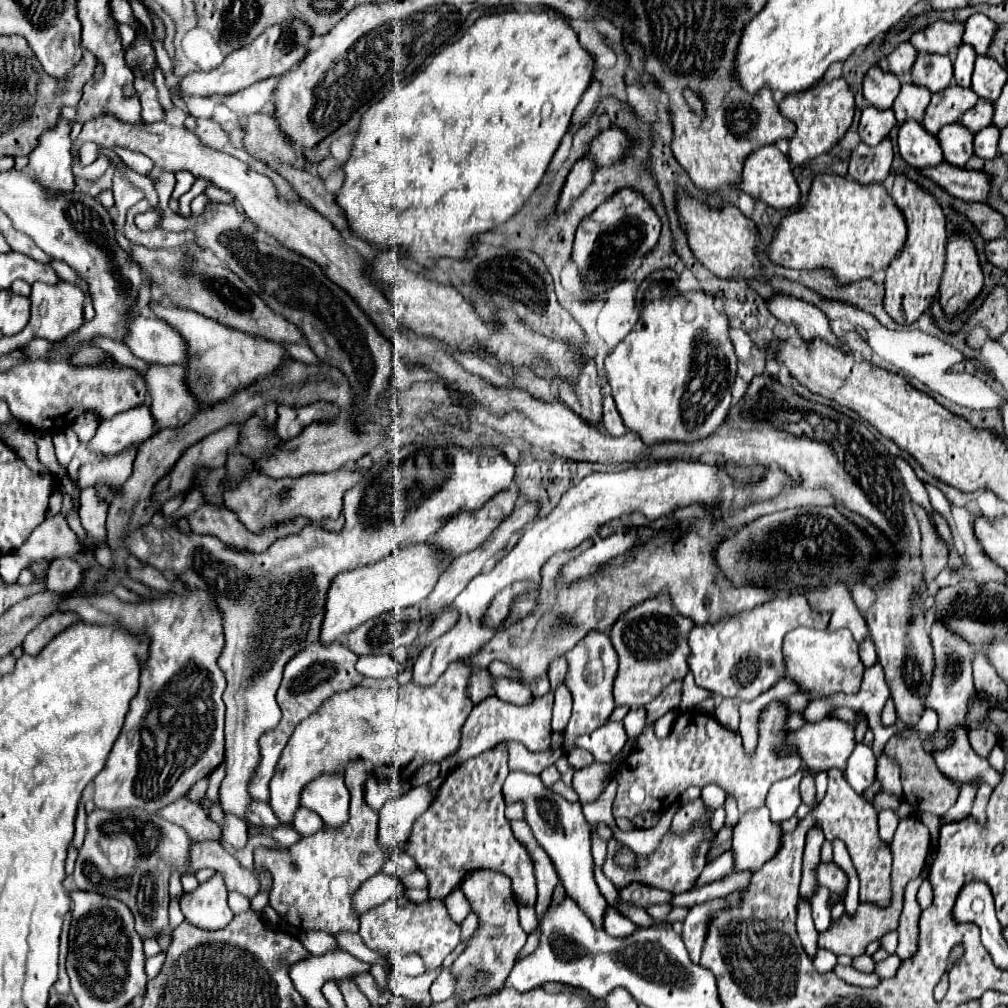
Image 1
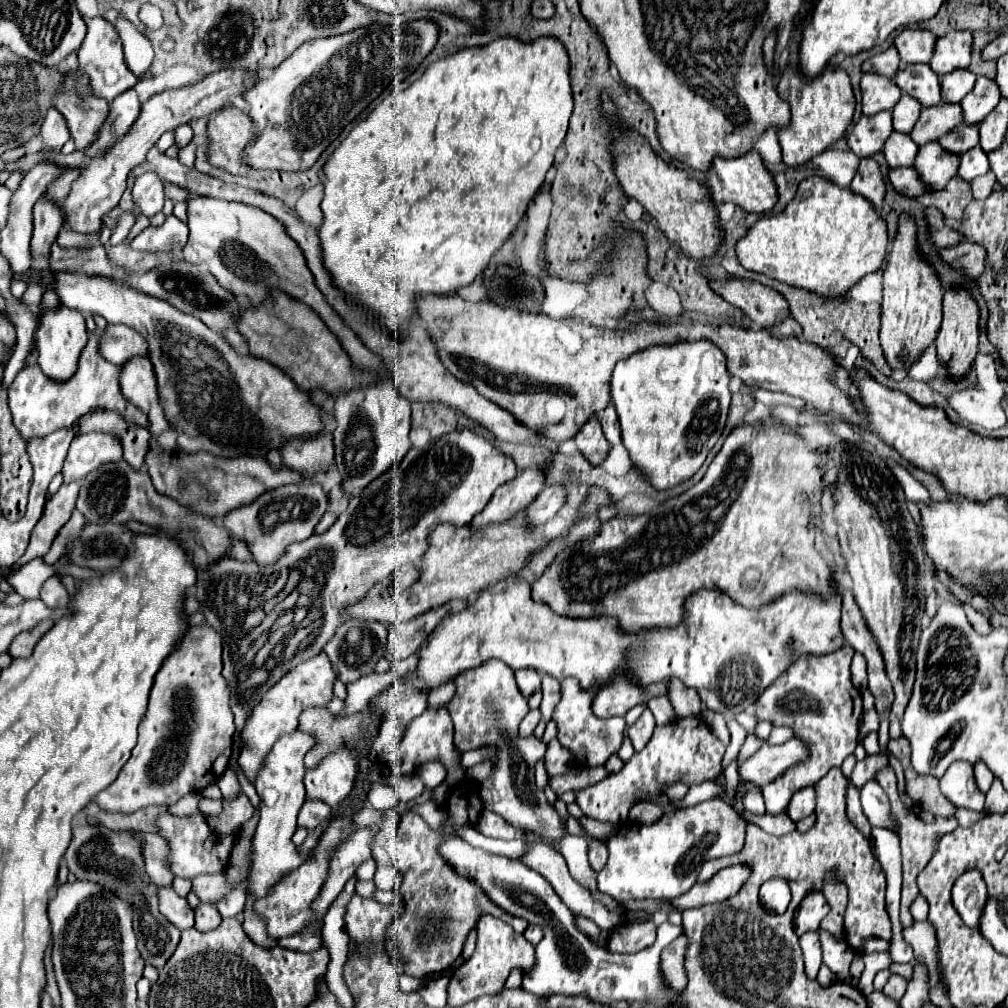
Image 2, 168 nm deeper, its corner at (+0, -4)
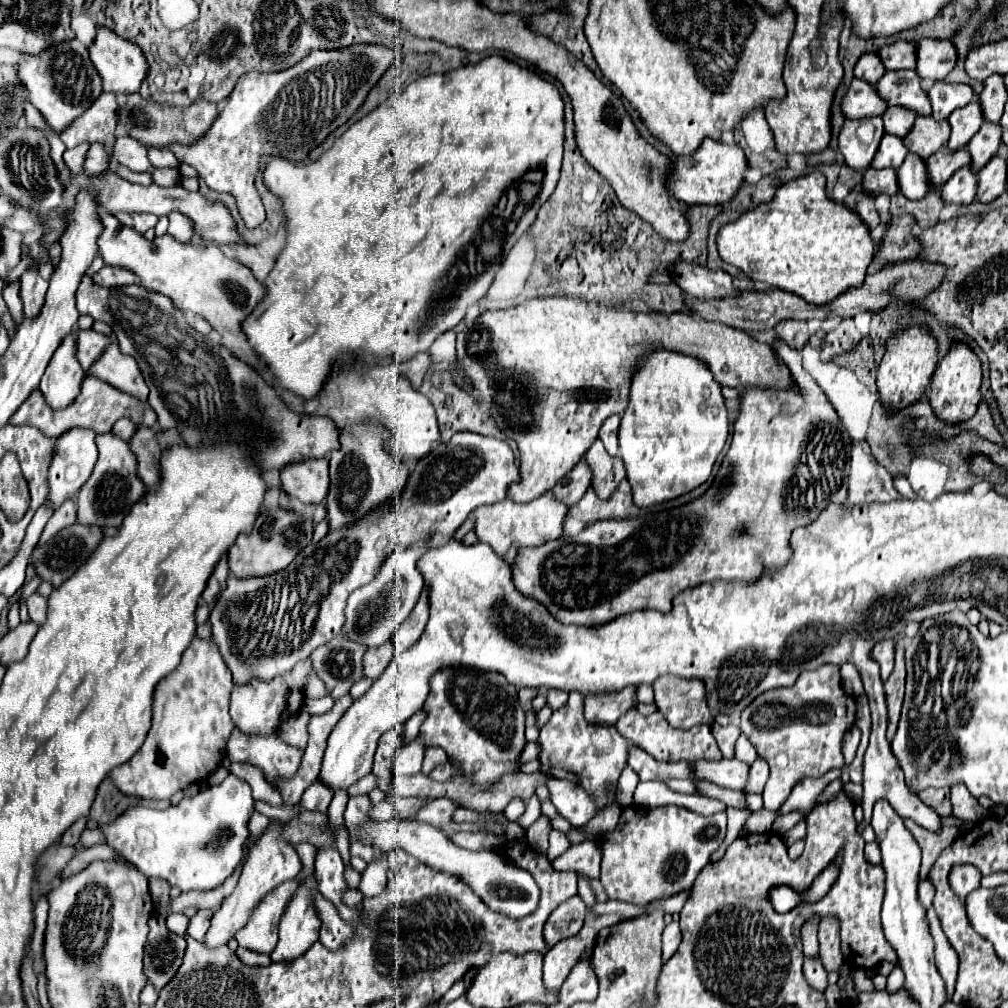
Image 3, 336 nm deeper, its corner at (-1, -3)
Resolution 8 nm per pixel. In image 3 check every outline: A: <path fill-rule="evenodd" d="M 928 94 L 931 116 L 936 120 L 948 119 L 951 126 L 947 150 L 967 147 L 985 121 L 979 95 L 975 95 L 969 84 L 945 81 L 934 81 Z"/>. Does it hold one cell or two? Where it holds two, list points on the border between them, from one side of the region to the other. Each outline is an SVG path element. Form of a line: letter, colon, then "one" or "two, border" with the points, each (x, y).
A: two, border (975, 95), (969, 102), (958, 107), (948, 118)

